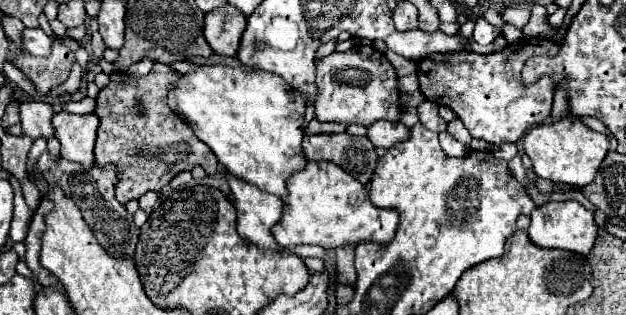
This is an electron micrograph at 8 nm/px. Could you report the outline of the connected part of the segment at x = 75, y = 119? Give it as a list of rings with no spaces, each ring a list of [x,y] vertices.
[[[59,110],[53,116],[55,136],[61,142],[61,156],[65,160],[77,162],[85,168],[93,166],[93,146],[99,128],[97,116],[77,116],[67,110]]]

